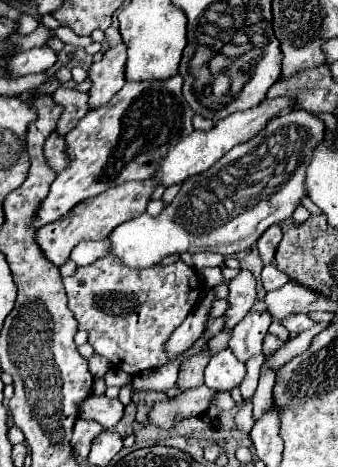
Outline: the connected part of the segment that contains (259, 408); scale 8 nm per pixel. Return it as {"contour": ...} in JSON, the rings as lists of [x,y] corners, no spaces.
{"contour":[[[262,368],[260,372],[260,382],[256,388],[256,394],[252,398],[254,410],[252,410],[252,418],[260,420],[262,414],[266,412],[266,408],[270,408],[270,400],[272,400],[272,388],[274,388],[274,370],[266,370]]]}

